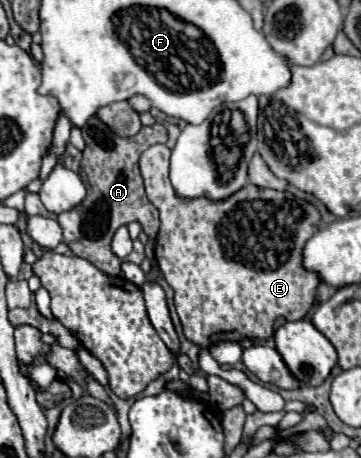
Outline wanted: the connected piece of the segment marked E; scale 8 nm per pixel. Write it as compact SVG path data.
M156 147L150 153L146 149L140 157L140 171L146 195L160 211L162 223L154 253L164 279L174 289L174 305L182 319L184 335L198 347L210 347L224 339L268 339L272 337L276 317L284 317L288 321L302 319L310 311L320 285L320 275L302 265L302 249L320 229L320 211L290 191L260 189L250 183L226 201L178 201L168 179L168 159L170 149L166 147Z

